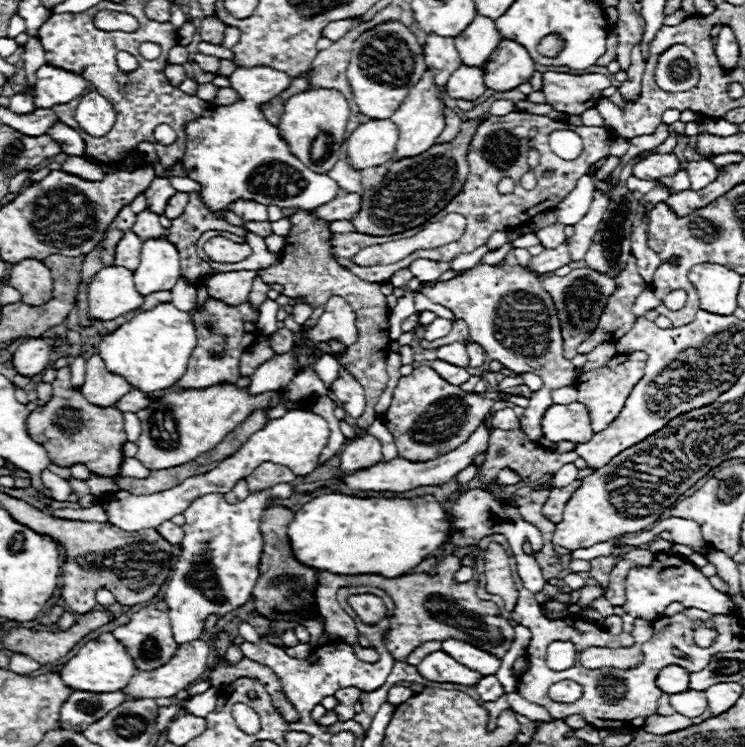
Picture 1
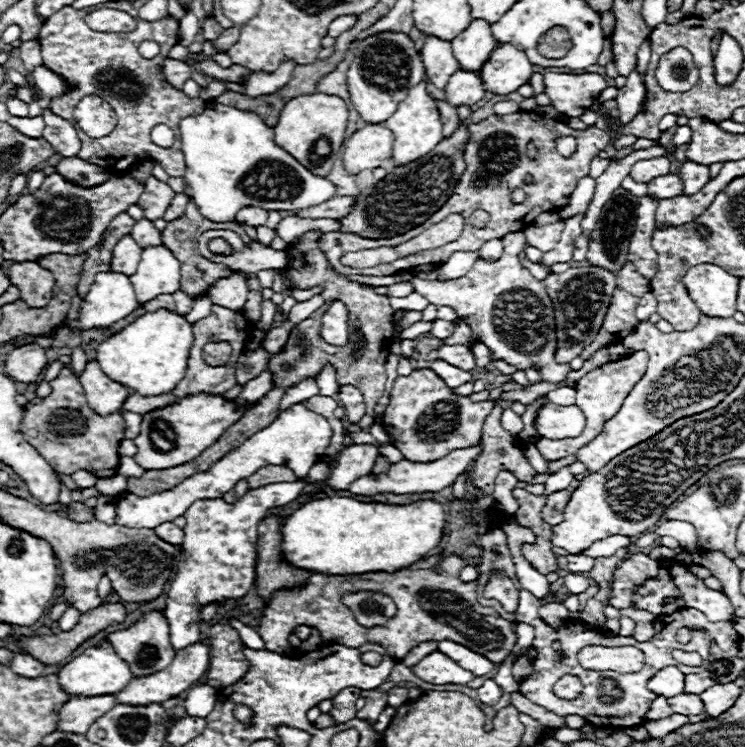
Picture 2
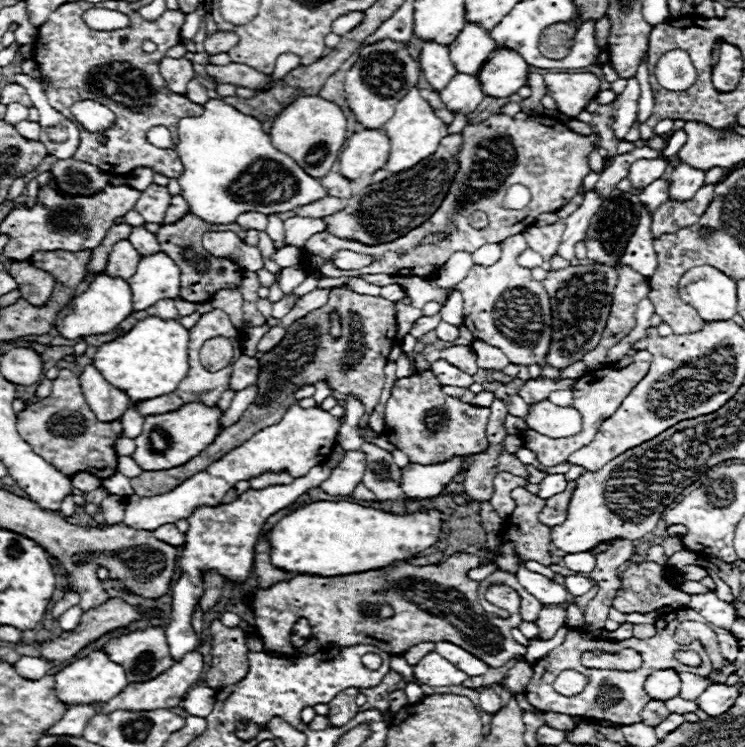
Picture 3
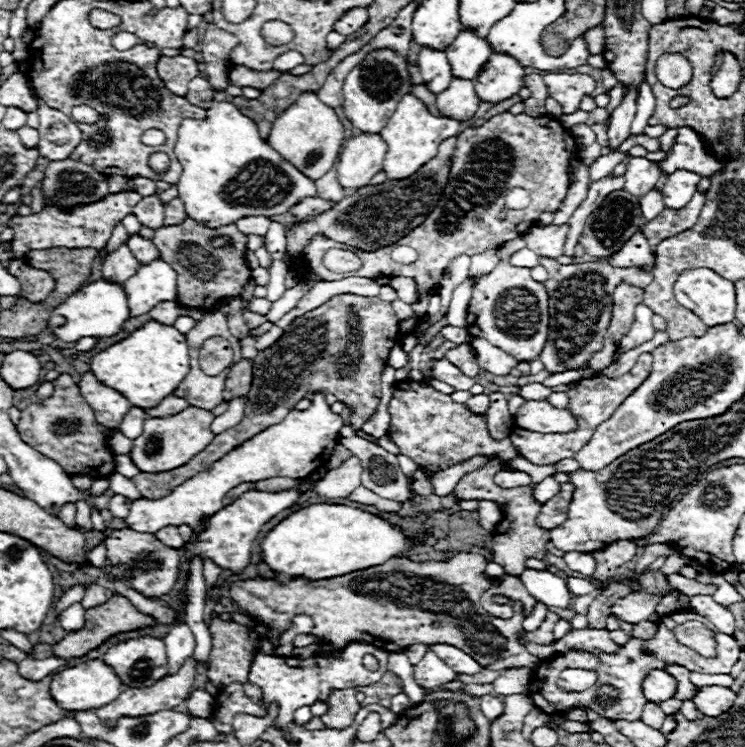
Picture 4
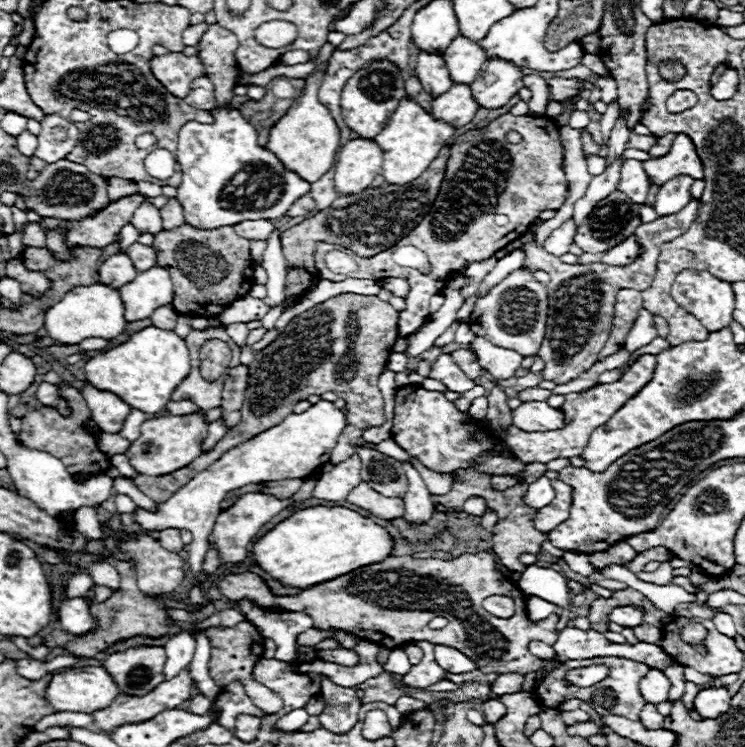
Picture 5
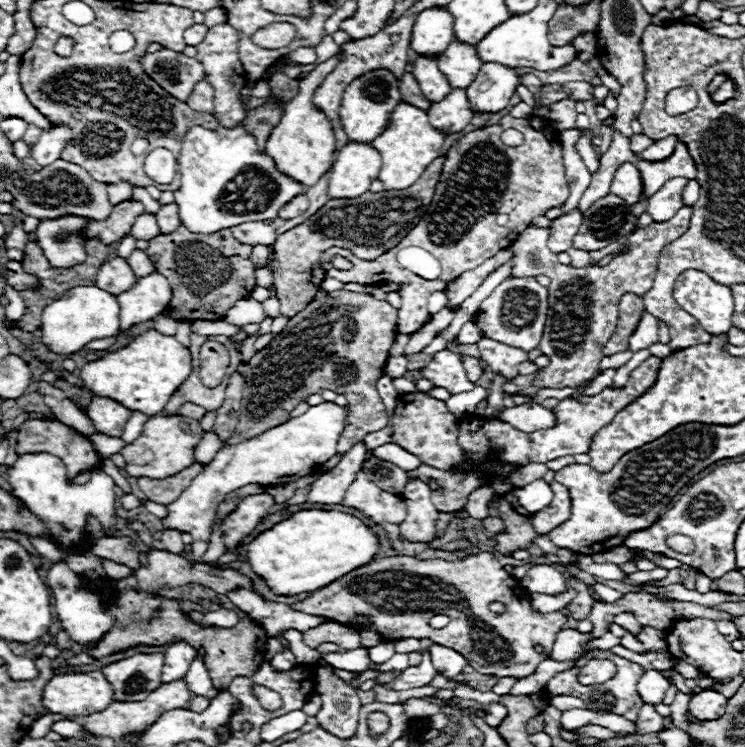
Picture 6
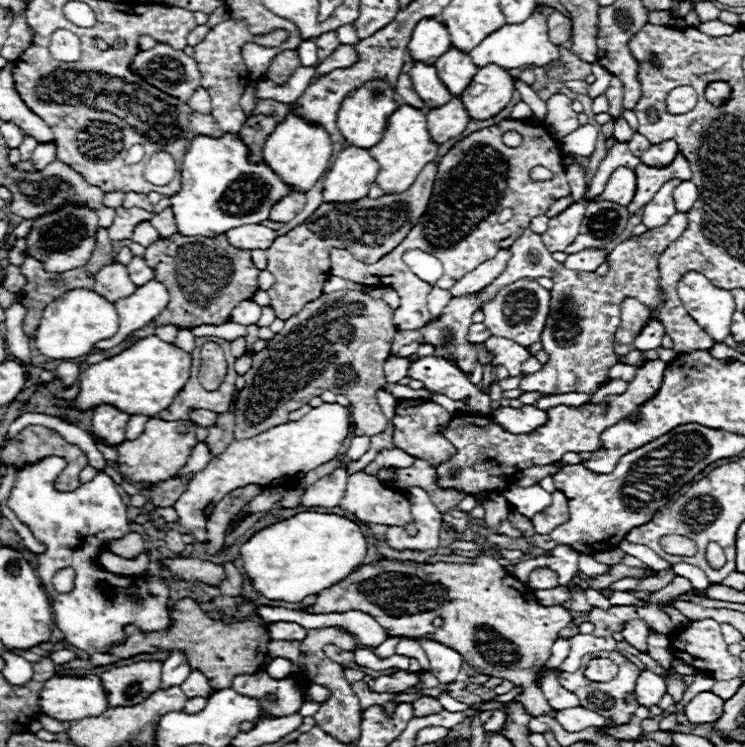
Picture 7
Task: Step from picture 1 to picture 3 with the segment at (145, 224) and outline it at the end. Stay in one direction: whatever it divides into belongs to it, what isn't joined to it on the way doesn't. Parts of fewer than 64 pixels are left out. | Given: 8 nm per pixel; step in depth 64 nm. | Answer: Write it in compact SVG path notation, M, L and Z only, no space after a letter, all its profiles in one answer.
M144 224L142 226L134 226L128 240L132 242L132 246L136 246L136 250L140 250L140 256L148 256L148 254L154 254L156 250L160 250L156 234L148 232L144 228Z

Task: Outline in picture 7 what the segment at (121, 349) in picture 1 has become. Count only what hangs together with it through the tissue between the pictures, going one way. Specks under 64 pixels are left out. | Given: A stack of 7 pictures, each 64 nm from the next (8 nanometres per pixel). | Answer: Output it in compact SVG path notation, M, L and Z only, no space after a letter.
M158 336L140 338L124 352L98 364L90 364L84 372L80 372L80 394L76 398L76 408L88 410L100 402L110 402L128 414L148 414L150 418L158 416L158 412L172 404L174 396L184 388L184 382L188 382L190 366L192 356L178 346L168 344Z

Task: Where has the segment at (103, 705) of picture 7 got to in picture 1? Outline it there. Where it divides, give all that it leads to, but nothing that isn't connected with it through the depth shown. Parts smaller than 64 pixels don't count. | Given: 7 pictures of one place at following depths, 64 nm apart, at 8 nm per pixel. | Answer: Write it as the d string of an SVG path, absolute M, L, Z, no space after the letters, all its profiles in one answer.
M100 634L96 640L92 642L86 642L80 652L70 658L60 676L62 676L62 682L66 686L70 686L72 690L96 690L96 692L108 692L108 690L120 690L124 686L128 686L130 678L138 672L136 664L134 664L134 658L126 652L126 648L110 634Z

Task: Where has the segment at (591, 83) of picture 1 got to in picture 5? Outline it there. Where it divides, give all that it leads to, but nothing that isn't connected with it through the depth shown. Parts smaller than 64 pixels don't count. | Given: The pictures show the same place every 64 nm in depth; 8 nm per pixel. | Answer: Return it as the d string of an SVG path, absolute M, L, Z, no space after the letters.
M550 78L546 82L548 82L550 94L552 94L552 98L556 102L568 102L568 100L572 100L580 92L580 88L586 88L586 90L594 88L592 82L578 80L578 78Z

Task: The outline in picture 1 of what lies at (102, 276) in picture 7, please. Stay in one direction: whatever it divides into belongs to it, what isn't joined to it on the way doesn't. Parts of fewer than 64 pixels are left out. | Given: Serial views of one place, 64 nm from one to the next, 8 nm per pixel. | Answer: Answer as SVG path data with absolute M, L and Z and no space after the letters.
M126 230L122 240L116 246L114 264L116 266L128 266L130 270L136 270L138 262L140 262L140 250L142 250L142 240L132 230Z

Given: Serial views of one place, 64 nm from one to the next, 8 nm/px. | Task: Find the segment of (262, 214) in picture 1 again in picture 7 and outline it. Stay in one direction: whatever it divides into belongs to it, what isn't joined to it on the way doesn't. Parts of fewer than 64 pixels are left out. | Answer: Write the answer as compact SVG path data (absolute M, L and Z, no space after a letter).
M262 224L238 226L238 228L228 230L226 234L228 234L228 240L232 242L232 246L246 248L246 250L254 250L254 248L266 250L276 240L276 232L270 230L268 226L262 226Z

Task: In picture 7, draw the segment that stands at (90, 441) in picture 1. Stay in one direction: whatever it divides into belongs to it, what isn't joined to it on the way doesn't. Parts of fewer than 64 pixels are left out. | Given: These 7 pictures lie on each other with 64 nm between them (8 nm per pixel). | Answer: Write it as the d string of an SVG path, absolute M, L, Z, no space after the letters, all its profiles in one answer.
M26 426L12 442L2 448L2 462L12 462L16 466L24 462L36 462L46 456L62 456L72 472L72 490L80 486L78 474L88 466L88 456L74 444L66 442L56 430L46 426Z

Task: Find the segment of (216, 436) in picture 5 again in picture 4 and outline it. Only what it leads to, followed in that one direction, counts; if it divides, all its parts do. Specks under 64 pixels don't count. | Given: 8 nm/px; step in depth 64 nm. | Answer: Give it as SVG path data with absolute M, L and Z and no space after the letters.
M246 396L234 398L234 400L230 402L228 410L226 410L224 414L220 414L220 416L214 418L214 422L212 422L212 432L214 432L214 434L220 434L220 432L224 432L224 430L236 426L236 422L240 422L240 418L244 416L246 402L248 402Z

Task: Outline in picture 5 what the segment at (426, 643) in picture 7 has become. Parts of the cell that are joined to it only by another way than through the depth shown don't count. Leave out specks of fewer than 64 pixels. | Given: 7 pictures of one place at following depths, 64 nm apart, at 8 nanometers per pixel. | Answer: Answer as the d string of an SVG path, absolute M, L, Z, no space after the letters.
M436 644L434 646L434 654L436 654L436 660L440 660L440 664L452 672L452 674L462 674L462 672L468 672L468 666L476 666L470 658L466 658L460 650L456 648L450 648L450 646L442 646L442 644Z

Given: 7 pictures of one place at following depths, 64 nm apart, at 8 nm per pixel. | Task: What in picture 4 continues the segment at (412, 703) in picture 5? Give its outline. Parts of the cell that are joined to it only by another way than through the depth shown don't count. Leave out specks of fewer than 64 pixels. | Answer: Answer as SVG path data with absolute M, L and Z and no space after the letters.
M404 692L392 696L392 710L394 710L396 714L400 714L400 712L404 712L406 708L412 708L412 706L414 706L414 704L408 700L408 696L406 696Z

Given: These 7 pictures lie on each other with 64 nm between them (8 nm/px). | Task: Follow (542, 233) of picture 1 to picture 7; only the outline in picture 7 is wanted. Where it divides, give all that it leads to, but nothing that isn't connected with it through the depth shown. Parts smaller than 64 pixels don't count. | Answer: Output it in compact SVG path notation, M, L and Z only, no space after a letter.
M580 202L568 206L556 218L550 218L548 230L542 234L542 240L550 252L564 252L566 246L572 244L572 240L578 236L578 228L584 220L584 212L586 212L586 204Z

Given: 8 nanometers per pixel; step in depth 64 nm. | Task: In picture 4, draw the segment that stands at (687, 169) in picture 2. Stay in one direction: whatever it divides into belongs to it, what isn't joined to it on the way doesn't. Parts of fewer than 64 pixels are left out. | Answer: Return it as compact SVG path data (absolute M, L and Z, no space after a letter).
M688 170L672 172L662 188L664 204L672 206L672 208L686 206L690 202L690 198L696 194L696 186L700 180L702 178L696 172L688 172Z

